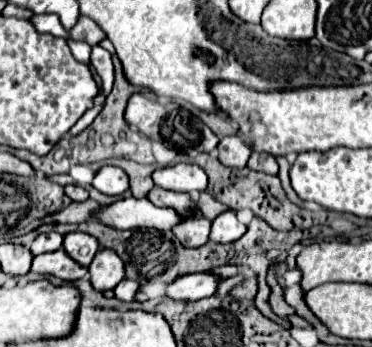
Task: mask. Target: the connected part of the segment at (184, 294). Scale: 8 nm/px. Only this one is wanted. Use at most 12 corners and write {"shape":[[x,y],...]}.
{"shape":[[186,274],[168,284],[174,300],[200,300],[216,292],[220,278]]}

